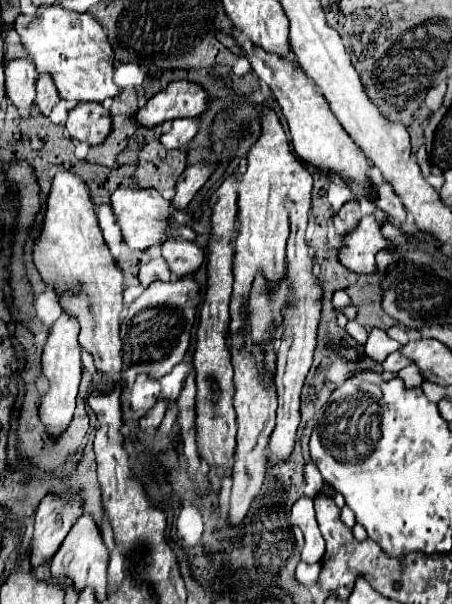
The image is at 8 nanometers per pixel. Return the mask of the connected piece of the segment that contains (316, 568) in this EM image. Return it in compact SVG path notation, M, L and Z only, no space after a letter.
M301 562L301 564L297 566L295 576L297 576L297 580L299 580L303 586L313 588L313 586L317 586L317 576L319 576L319 572L321 572L321 564L319 564L319 562L317 562L317 564L305 564L305 562Z

